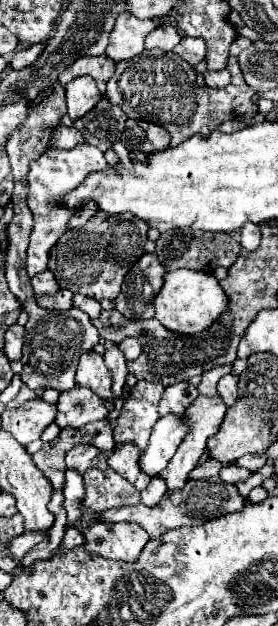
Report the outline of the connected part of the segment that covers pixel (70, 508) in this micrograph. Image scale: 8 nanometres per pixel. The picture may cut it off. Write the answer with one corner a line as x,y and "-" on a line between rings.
66,468
66,482
64,482
64,508
68,512
68,526
80,520
80,500
82,500
82,476
74,472
74,468

